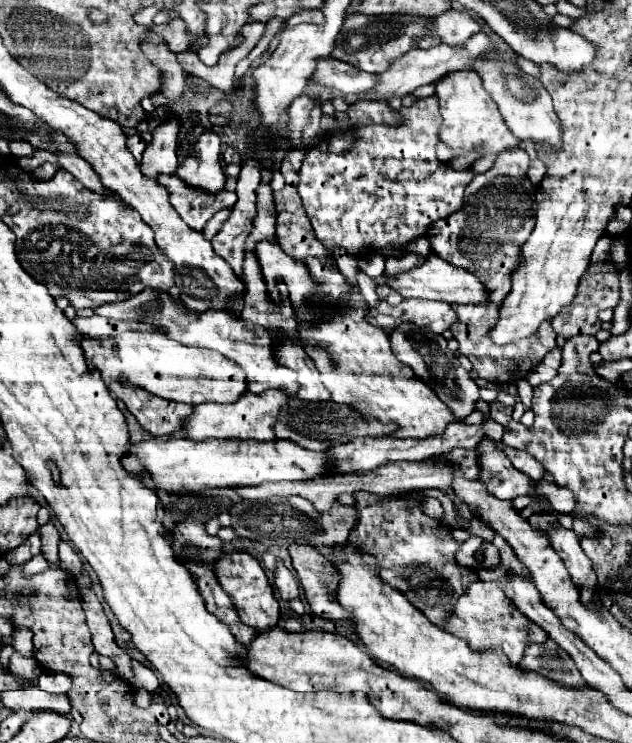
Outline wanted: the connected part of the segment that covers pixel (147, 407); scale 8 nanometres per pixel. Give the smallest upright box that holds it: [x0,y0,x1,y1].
[127,389,193,437]

